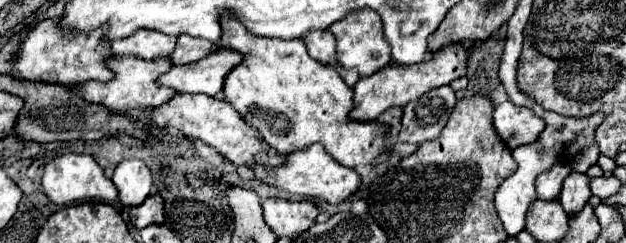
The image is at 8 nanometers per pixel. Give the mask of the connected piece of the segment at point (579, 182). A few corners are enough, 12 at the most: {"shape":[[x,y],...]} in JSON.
{"shape":[[571,172],[559,200],[567,214],[591,198],[589,176]]}

